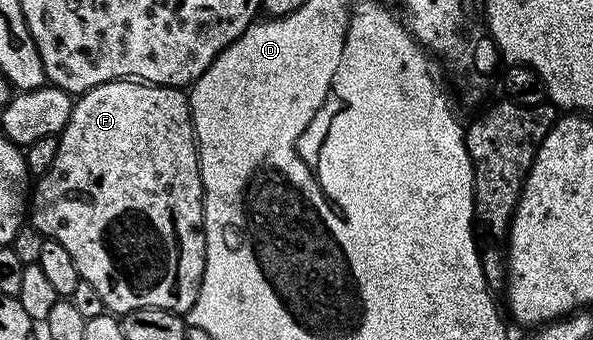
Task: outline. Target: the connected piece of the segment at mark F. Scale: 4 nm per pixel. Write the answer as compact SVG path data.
M128 79L110 81L93 87L74 102L72 114L63 131L58 134L59 146L53 167L34 182L29 197L29 223L45 239L53 239L69 251L79 276L101 295L104 310L115 315L132 313L138 309L168 309L170 313L186 314L199 294L205 271L207 248L203 234L203 184L199 170L199 146L195 144L195 124L191 122L191 102L182 88L174 85L149 85L145 81Z

